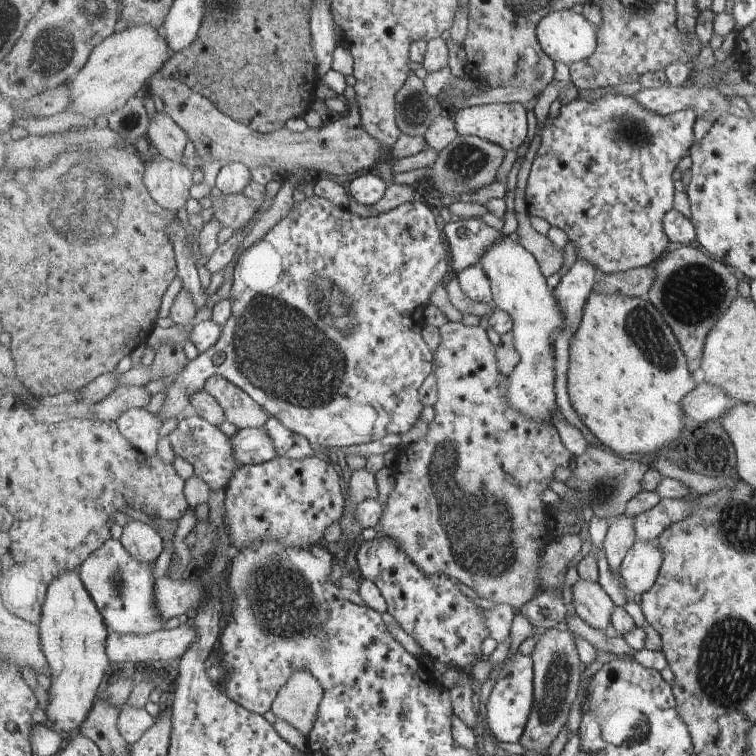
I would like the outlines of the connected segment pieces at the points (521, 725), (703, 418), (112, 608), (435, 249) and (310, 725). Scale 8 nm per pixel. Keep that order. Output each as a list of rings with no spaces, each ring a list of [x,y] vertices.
[[[516,652],[500,670],[498,680],[495,681],[489,700],[485,702],[485,727],[497,741],[519,743],[524,737],[525,727],[533,712],[535,700],[534,681],[536,678],[532,655]]]
[[[701,380],[697,389],[684,398],[687,422],[707,422],[723,418],[740,401],[729,396],[721,386]]]
[[[109,539],[83,562],[79,573],[101,614],[104,614],[109,632],[143,635],[165,626],[155,604],[153,565],[135,560],[120,539]]]
[[[316,194],[300,201],[299,204],[295,203],[286,217],[282,217],[261,240],[255,242],[239,256],[230,288],[231,318],[222,326],[219,342],[211,350],[199,353],[172,382],[167,390],[164,405],[159,410],[161,418],[166,421],[181,416],[181,412],[189,406],[189,400],[193,394],[205,389],[206,382],[213,375],[221,375],[260,402],[261,406],[268,411],[270,418],[278,418],[287,428],[308,438],[311,444],[324,446],[331,451],[339,447],[345,448],[355,444],[359,446],[365,442],[381,440],[387,434],[407,432],[417,420],[421,420],[419,415],[423,414],[425,404],[421,402],[420,388],[425,380],[434,374],[435,353],[421,334],[425,323],[423,310],[431,303],[431,294],[437,290],[439,284],[442,284],[445,272],[449,272],[449,254],[435,216],[431,208],[427,208],[421,202],[405,203],[380,216],[366,218],[351,214],[348,209],[335,206],[333,202]]]
[[[298,670],[276,696],[271,711],[307,738],[319,720],[323,699],[324,686],[319,680],[309,670]]]

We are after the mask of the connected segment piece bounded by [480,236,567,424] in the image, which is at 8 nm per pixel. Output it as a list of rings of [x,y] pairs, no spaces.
[[[503,236],[501,240],[497,240],[485,254],[483,254],[483,258],[481,258],[480,265],[483,267],[483,270],[489,275],[489,278],[492,282],[493,294],[494,294],[494,303],[497,308],[501,310],[505,310],[513,316],[514,322],[514,332],[515,336],[515,348],[517,348],[517,352],[521,354],[521,360],[519,364],[515,367],[515,370],[508,376],[509,377],[509,392],[507,393],[507,398],[509,398],[509,406],[513,406],[515,410],[519,410],[519,414],[525,414],[525,416],[529,416],[529,418],[533,418],[533,420],[537,420],[537,422],[549,422],[553,423],[553,416],[555,416],[555,410],[557,410],[558,402],[557,402],[557,393],[555,390],[556,384],[556,350],[555,350],[555,340],[557,340],[557,336],[563,332],[563,328],[567,326],[567,318],[565,318],[565,314],[563,314],[563,310],[561,310],[561,306],[559,306],[559,300],[555,294],[553,294],[554,289],[551,290],[549,288],[549,284],[547,284],[547,277],[543,274],[541,270],[539,262],[537,262],[537,258],[525,248],[520,242],[513,242],[509,236]]]

